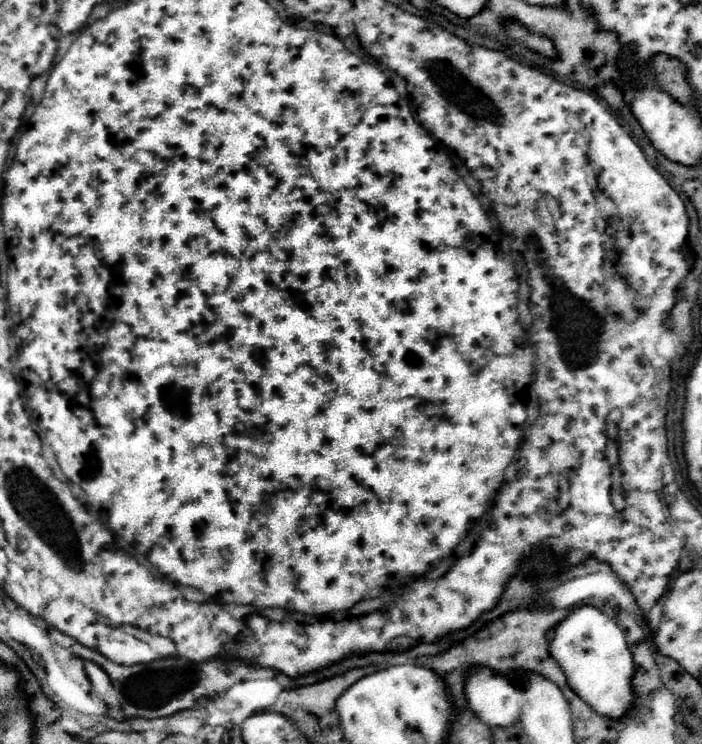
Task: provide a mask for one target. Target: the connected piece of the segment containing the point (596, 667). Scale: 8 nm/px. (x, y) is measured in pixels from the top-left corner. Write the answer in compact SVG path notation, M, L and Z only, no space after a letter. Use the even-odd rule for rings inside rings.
M592 605L576 607L574 611L570 611L566 619L562 619L554 627L548 651L552 659L560 663L564 675L568 675L570 689L582 701L586 701L596 713L618 719L632 707L634 699L634 691L630 687L630 679L634 675L632 653L628 651L624 631L616 625L612 617L608 617L606 613ZM570 637L572 645L568 643Z

